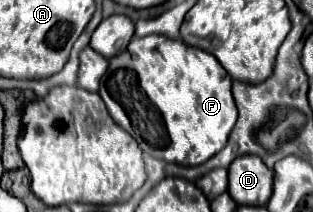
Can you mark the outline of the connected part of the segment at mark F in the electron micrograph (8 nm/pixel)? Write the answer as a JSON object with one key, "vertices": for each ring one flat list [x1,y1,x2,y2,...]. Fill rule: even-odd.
{"vertices":[[158,34,132,38,126,52,110,58,106,88,126,112,128,122,124,122,122,126,138,142,142,152,182,166,198,166,218,154,226,146,232,126,238,118,232,96,232,78,226,74,222,64,218,64,218,60,210,52]]}

